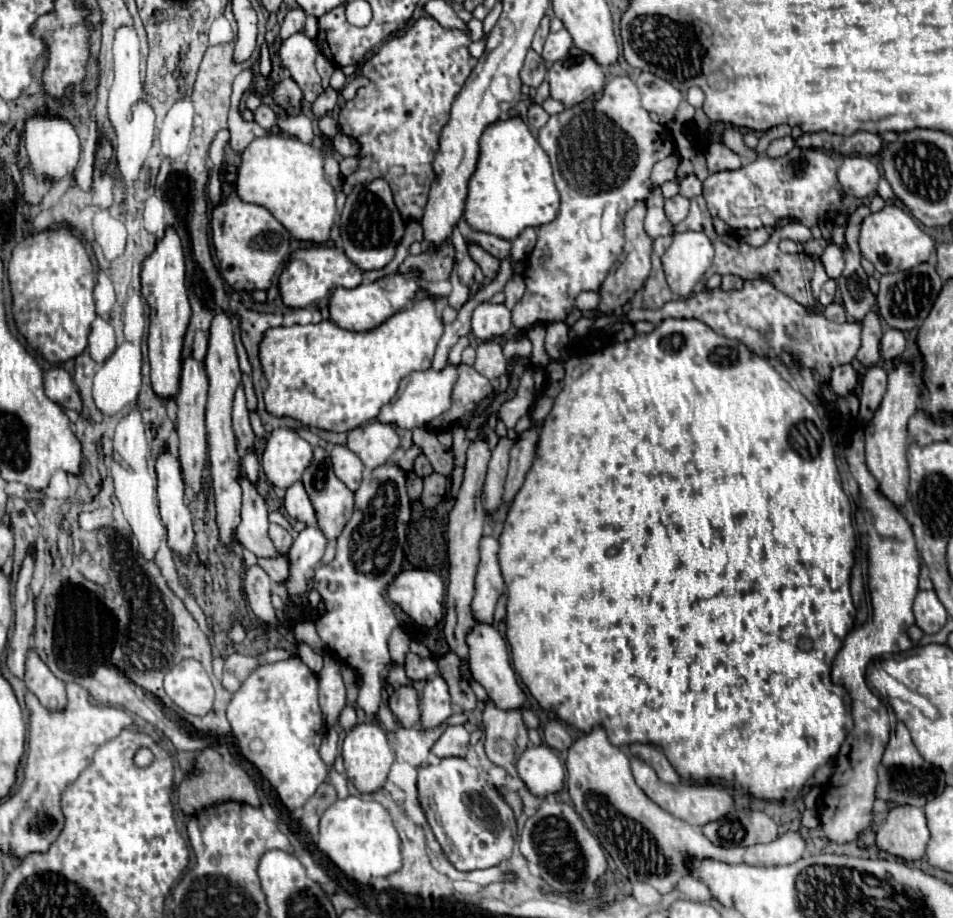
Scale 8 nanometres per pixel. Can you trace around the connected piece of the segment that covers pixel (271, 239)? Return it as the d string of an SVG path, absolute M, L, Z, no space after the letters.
M230 194L212 212L212 242L220 272L234 290L268 290L280 264L290 254L288 230L262 206L242 202L236 194Z

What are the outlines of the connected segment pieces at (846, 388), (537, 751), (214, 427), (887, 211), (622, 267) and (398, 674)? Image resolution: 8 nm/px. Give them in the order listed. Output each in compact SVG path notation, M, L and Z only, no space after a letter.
M840 364L832 370L830 386L838 396L848 396L854 390L856 382L858 382L858 372L854 370L852 364Z
M540 744L528 746L518 758L518 774L532 794L546 796L563 788L565 767L555 750Z
M218 312L210 324L208 336L208 352L206 352L206 374L210 380L208 400L206 400L206 430L208 430L208 458L210 458L210 472L212 472L212 486L216 494L216 512L218 512L218 526L220 526L220 540L230 546L234 538L234 526L238 526L238 506L242 490L238 486L238 466L240 466L240 452L236 446L236 438L230 426L232 414L232 398L234 390L240 384L240 366L234 346L234 326L226 312Z
M884 206L880 212L874 212L862 220L860 252L872 262L876 272L892 274L928 262L934 252L934 240L924 230L920 230L908 212L898 206Z
M636 202L624 216L624 250L606 276L606 282L600 286L600 310L602 312L614 312L624 302L632 300L634 292L642 286L642 282L650 274L650 252L652 252L652 238L644 232L644 216L646 216L646 202Z
M392 666L390 674L388 674L388 684L392 684L394 688L400 688L400 686L410 684L410 680L406 678L406 672L404 672L402 666Z

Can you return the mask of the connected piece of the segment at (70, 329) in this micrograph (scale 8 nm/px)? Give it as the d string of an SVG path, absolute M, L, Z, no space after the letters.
M66 226L50 228L26 236L14 250L8 262L8 280L12 292L12 316L18 332L26 338L28 346L34 348L50 364L62 364L70 358L80 356L86 350L90 326L96 320L94 286L96 274L82 240Z

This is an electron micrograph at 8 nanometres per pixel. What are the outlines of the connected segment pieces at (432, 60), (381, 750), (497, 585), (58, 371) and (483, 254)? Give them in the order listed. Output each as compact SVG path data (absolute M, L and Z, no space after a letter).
M422 16L404 34L388 38L366 64L358 66L358 72L362 76L366 76L370 80L370 84L358 88L356 96L352 100L348 100L340 108L340 114L338 114L340 130L360 144L360 152L356 156L358 168L352 176L344 178L344 188L342 188L344 194L350 194L352 188L358 184L366 184L370 180L382 178L390 184L396 208L400 210L402 218L406 222L422 220L424 204L426 204L426 198L430 192L430 184L434 180L432 162L434 162L434 156L440 146L438 144L440 132L448 124L450 108L478 62L468 52L470 42L472 40L470 40L468 32L458 30L458 28L444 28L432 16Z
M358 724L354 726L342 744L342 756L346 766L346 778L358 788L360 794L372 794L384 788L388 780L390 766L394 762L394 752L388 746L386 732L376 724Z
M484 536L480 540L480 564L476 572L472 612L478 622L492 624L496 602L504 590L504 580L498 564L498 540Z
M50 368L44 376L44 388L46 396L62 408L70 422L76 422L82 412L82 400L80 394L74 390L70 374L64 368Z
M468 244L468 254L470 254L470 258L482 268L482 272L484 272L484 276L486 276L488 280L492 280L492 278L498 274L500 260L494 258L490 252L486 252L482 246L478 246L478 244Z

